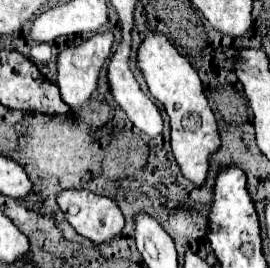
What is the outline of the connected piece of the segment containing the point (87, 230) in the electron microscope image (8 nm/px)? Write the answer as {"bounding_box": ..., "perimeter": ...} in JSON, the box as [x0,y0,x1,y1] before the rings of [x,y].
{"bounding_box":[58,189,124,245],"perimeter":[[[70,189],[58,195],[58,205],[76,233],[98,245],[122,235],[124,215],[118,203],[108,197],[86,189]]]}

